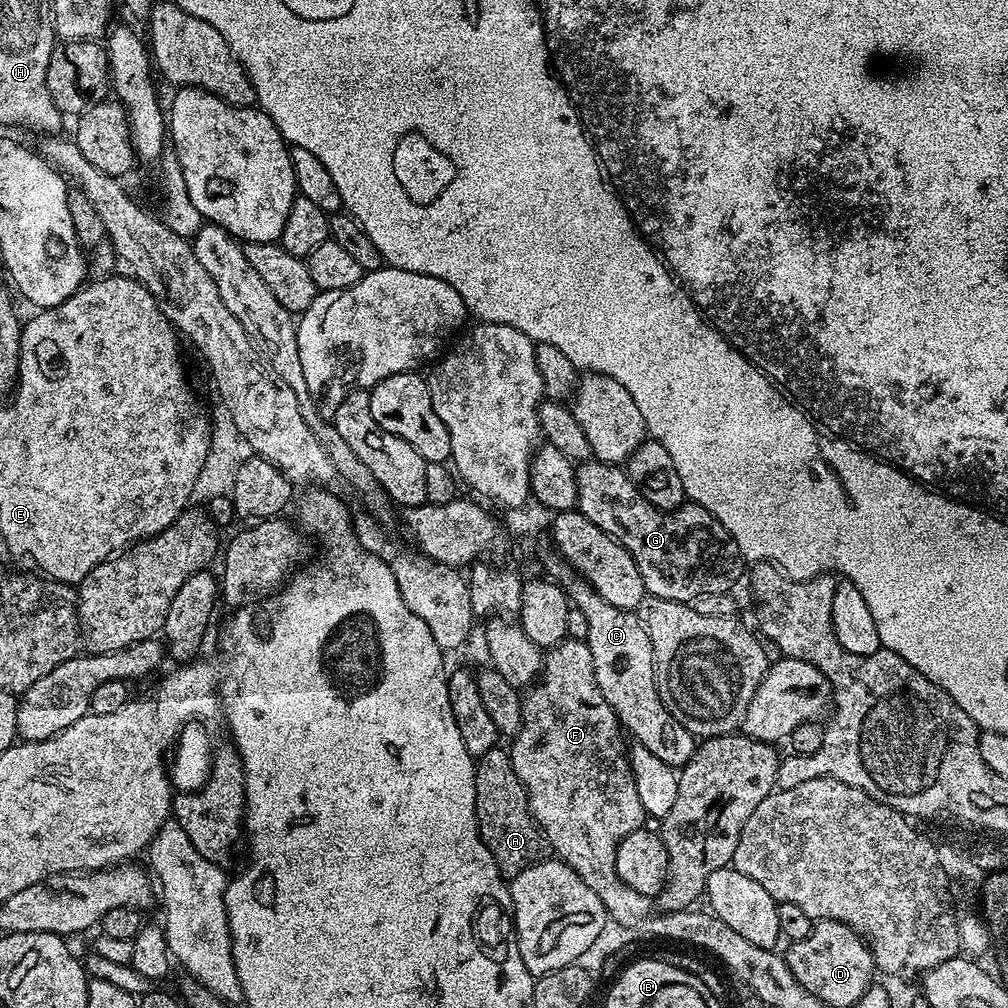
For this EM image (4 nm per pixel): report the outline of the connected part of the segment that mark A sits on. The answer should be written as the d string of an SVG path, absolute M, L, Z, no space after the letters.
M503 746L491 748L478 757L475 765L474 798L478 830L500 873L511 878L522 874L522 870L530 870L530 866L549 859L553 855L552 847L544 837L544 831L532 817L528 791L522 786L518 774L514 774L511 751Z

